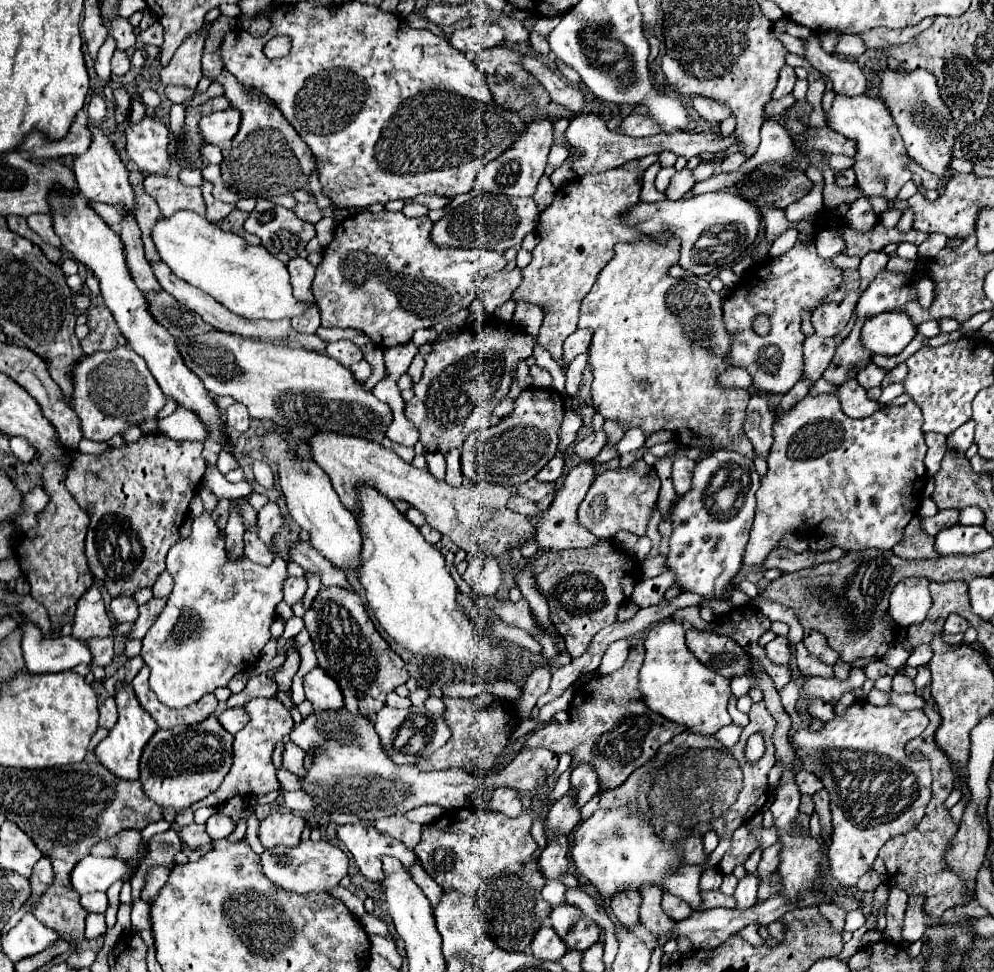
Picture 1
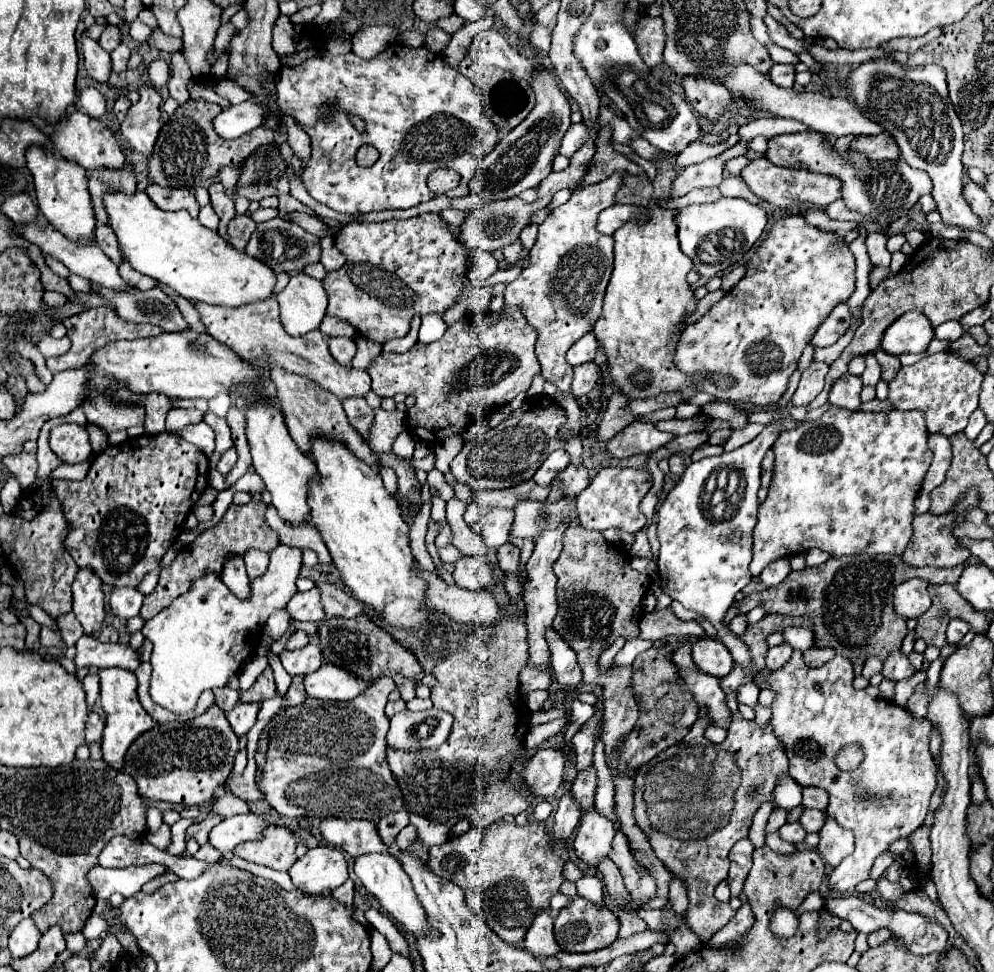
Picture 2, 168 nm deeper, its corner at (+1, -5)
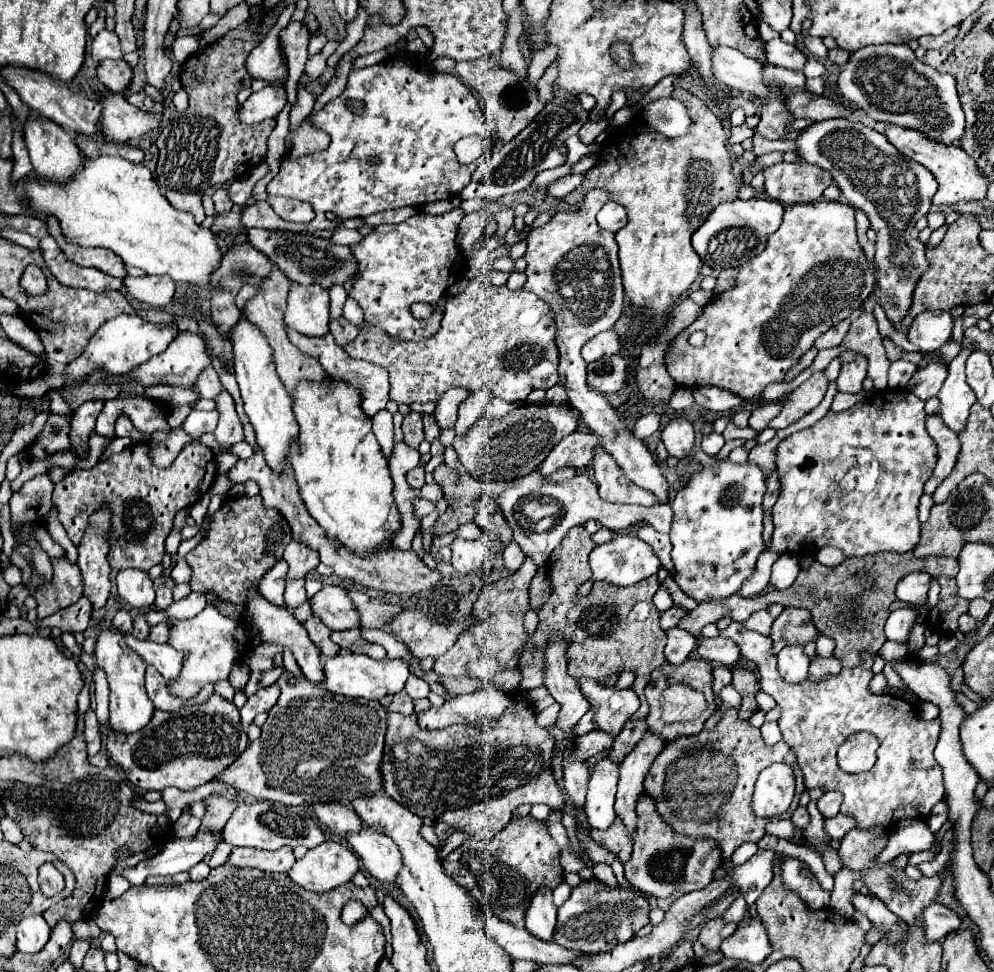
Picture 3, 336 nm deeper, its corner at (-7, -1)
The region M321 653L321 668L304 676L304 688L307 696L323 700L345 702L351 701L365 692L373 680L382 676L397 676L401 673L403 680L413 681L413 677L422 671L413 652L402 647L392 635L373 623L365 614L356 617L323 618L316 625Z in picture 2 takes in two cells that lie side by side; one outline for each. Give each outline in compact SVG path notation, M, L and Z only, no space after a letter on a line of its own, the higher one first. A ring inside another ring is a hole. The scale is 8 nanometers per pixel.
M365 614L356 617L323 618L316 625L322 660L332 665L345 668L346 671L365 681L367 686L382 676L397 676L401 673L403 680L413 681L413 677L422 671L413 652L402 647L392 635L373 623Z
M323 661L320 669L304 676L304 688L311 698L345 702L358 697L368 686L345 668Z

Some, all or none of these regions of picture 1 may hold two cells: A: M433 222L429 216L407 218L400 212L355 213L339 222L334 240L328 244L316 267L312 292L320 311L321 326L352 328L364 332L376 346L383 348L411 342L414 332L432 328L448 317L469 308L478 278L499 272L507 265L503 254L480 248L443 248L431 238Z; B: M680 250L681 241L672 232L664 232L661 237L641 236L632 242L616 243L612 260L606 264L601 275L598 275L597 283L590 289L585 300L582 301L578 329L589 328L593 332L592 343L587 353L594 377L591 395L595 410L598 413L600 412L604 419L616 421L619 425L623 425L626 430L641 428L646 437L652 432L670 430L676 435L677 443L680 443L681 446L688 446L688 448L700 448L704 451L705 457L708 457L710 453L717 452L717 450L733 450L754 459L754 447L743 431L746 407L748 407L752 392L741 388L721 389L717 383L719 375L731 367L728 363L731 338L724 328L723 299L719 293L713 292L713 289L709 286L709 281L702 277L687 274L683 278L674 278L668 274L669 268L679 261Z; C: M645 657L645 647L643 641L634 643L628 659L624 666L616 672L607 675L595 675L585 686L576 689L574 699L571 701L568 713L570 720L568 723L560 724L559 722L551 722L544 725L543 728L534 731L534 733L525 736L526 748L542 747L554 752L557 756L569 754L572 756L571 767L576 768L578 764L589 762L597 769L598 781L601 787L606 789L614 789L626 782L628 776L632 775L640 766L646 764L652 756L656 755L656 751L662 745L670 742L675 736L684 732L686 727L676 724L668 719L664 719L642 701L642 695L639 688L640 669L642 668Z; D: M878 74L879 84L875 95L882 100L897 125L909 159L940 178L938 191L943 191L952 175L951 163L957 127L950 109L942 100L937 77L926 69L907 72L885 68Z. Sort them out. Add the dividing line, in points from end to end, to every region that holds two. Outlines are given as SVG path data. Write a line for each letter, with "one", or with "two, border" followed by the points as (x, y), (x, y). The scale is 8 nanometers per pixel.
A: one
B: one
C: one
D: one

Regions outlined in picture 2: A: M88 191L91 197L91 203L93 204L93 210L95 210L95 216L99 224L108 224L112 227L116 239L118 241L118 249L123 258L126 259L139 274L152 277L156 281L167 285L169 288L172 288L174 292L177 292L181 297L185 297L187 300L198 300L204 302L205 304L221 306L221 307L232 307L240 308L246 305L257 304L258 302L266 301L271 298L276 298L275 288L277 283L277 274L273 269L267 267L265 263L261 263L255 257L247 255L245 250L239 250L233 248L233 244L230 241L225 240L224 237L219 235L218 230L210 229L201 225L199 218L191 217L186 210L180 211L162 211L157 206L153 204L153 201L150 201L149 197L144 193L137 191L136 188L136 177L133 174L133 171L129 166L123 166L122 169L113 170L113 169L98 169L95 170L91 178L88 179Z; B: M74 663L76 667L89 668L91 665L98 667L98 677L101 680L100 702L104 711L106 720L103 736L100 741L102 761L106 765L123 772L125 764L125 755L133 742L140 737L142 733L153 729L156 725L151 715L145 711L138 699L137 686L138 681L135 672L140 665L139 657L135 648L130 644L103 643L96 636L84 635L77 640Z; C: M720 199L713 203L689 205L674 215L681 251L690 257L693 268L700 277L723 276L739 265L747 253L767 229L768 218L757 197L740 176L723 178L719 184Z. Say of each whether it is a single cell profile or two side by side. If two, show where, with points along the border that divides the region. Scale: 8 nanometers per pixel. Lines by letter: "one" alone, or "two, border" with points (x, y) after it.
A: two, border (137, 191), (131, 195), (109, 191), (104, 196), (108, 223)
B: two, border (99, 669), (121, 667), (133, 671)
C: two, border (722, 196), (741, 197), (759, 205)

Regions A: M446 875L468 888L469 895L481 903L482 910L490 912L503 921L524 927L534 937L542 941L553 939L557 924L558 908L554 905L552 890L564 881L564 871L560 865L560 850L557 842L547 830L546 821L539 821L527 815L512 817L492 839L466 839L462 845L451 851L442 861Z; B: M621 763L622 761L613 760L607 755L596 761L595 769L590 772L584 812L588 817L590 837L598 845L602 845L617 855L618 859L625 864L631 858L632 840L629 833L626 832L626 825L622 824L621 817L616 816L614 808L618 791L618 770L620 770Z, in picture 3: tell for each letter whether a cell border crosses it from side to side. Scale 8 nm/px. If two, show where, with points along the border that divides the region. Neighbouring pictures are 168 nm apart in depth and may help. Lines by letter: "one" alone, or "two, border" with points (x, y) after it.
A: two, border (551, 890), (542, 885), (532, 895), (528, 902), (528, 907), (524, 911), (524, 926)
B: two, border (616, 816), (606, 828), (590, 828)

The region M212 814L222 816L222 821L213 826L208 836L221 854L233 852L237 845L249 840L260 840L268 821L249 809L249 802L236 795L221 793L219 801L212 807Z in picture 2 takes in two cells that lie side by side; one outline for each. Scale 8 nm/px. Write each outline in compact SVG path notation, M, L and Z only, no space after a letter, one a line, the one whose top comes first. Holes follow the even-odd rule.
M221 793L219 801L212 807L212 814L219 814L222 818L251 812L251 809L249 809L249 802L243 801L243 799L233 794L226 795Z
M253 812L222 818L222 821L211 829L208 843L221 854L233 852L237 845L245 841L260 840L268 824L267 820Z

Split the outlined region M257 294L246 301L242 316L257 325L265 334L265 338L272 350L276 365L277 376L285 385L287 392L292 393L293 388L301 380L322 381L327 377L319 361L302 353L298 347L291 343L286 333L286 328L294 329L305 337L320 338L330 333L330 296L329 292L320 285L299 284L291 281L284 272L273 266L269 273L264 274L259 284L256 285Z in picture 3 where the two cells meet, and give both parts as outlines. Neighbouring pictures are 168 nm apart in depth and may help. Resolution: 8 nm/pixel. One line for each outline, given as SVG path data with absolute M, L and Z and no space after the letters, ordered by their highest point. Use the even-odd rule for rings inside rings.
M273 266L269 273L264 274L259 284L256 285L257 294L246 301L242 316L249 319L251 323L257 325L258 329L265 334L265 338L272 350L273 359L276 365L277 376L285 385L287 392L292 393L293 388L301 380L322 381L327 377L324 369L322 369L319 361L302 353L298 347L291 343L286 333L285 312L286 298L290 291L290 286L294 284L290 277L287 277L284 272L281 272L276 266Z
M294 283L286 298L285 323L305 337L330 333L330 296L320 285Z

